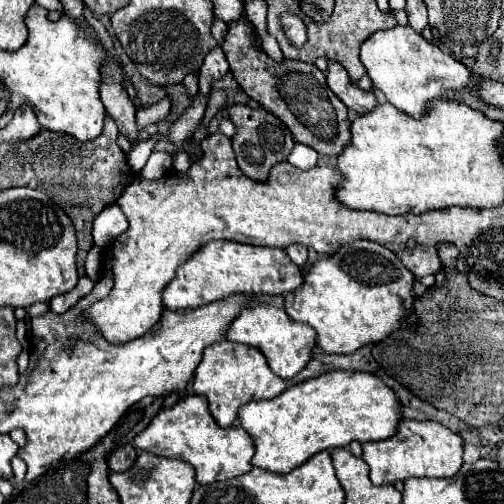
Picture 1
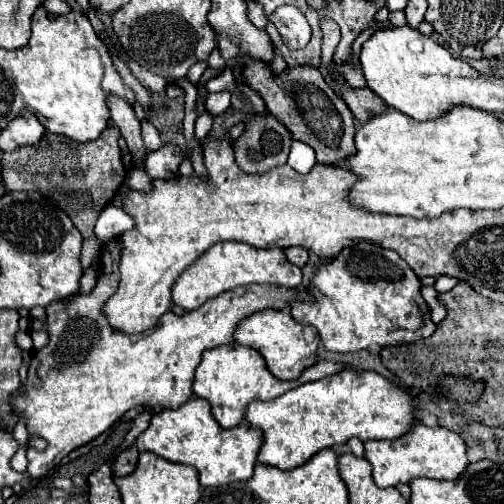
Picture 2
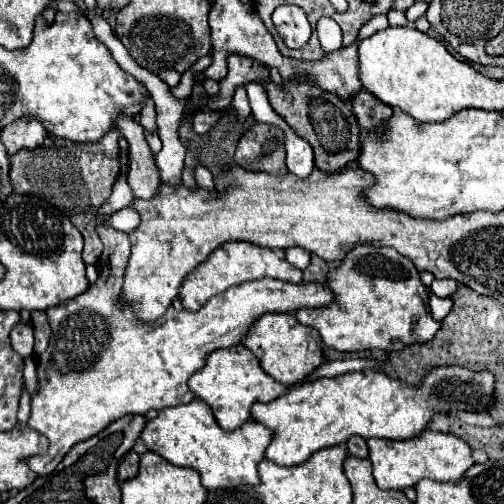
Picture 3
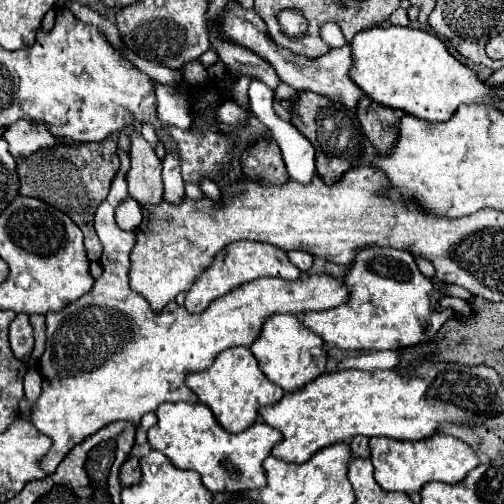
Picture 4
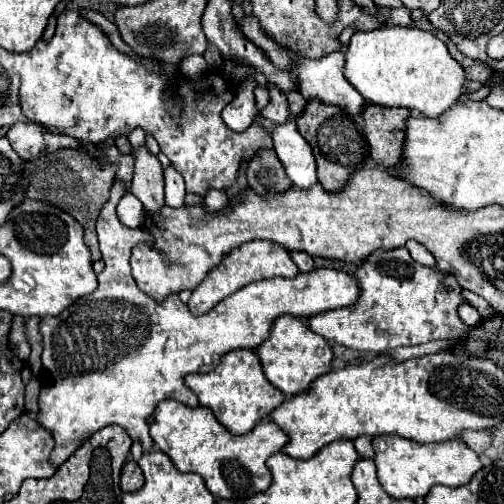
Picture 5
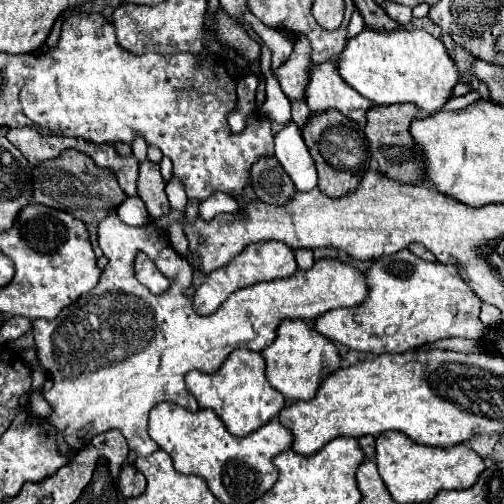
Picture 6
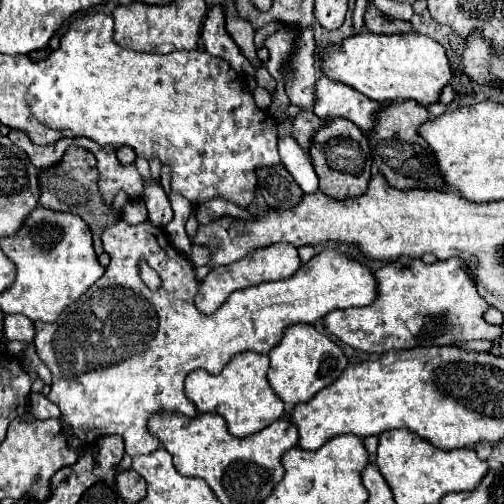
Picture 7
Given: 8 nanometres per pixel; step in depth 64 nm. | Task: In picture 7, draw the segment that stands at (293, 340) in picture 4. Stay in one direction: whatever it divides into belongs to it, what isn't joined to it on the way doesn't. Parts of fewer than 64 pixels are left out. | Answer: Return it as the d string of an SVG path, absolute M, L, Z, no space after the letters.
M294 324L284 330L284 336L278 346L268 352L270 368L268 368L268 382L272 390L286 402L286 404L302 404L314 398L324 386L332 384L342 370L348 366L348 360L340 346L326 334L316 332L312 324Z

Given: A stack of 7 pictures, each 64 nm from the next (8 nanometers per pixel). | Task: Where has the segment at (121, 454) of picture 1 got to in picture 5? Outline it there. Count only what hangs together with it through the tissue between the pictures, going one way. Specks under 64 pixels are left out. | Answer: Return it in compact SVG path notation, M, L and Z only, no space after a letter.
M128 460L122 468L122 480L120 480L120 486L124 492L134 492L138 490L140 486L144 484L144 476L142 476L142 470L140 466L134 462L134 460Z

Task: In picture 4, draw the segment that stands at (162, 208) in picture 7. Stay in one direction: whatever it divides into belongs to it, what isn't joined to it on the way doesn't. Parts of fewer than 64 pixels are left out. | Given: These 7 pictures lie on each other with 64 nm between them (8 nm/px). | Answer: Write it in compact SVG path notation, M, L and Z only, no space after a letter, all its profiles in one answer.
M124 126L122 130L128 134L132 148L130 148L130 172L126 174L128 192L138 204L158 204L162 200L162 164L156 156L154 148L136 132L134 126Z

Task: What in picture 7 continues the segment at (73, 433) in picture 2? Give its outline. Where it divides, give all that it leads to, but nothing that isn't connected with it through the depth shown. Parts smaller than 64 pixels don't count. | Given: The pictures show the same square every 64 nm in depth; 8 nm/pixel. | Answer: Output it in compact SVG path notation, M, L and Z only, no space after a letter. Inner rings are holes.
M118 220L116 224L104 228L102 244L104 252L108 252L110 256L110 264L104 276L82 298L70 304L56 322L34 322L34 346L40 360L52 372L48 400L60 408L58 420L62 422L64 432L72 430L72 434L64 434L64 438L68 440L70 436L74 436L80 440L82 446L88 446L104 434L118 434L124 438L130 456L150 454L160 446L158 438L150 436L146 428L148 418L156 410L164 408L190 418L196 416L196 406L184 394L184 378L188 376L188 372L196 368L206 368L206 372L216 374L238 352L254 350L266 354L268 350L272 350L280 342L284 328L290 324L314 324L332 310L368 306L376 298L376 282L366 266L346 258L340 252L324 250L316 254L308 264L300 266L300 270L290 278L278 282L262 282L258 286L236 290L222 304L220 310L206 316L200 314L194 306L194 296L198 290L194 266L170 244L164 230L152 226L150 222L130 226L124 220ZM140 258L144 258L160 274L160 290L150 292L148 286L142 284L138 274Z

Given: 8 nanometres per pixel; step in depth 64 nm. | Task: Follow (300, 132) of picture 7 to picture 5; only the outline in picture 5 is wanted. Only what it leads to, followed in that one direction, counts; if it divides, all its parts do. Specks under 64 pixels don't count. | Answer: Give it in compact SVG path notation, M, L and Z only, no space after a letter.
M288 90L288 92L284 92L284 94L286 94L286 98L288 98L288 106L290 106L292 116L302 114L302 110L304 110L304 106L306 106L304 96L300 96L296 90Z

